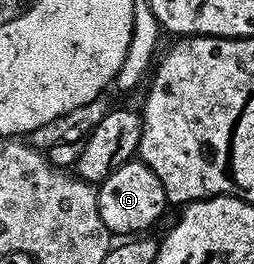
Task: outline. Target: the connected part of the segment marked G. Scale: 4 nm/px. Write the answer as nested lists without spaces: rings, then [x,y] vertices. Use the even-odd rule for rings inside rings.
[[[130,161],[119,165],[119,169],[112,171],[97,187],[97,204],[99,217],[103,217],[103,225],[117,237],[137,237],[148,227],[153,227],[161,219],[161,214],[167,208],[165,186],[159,177],[140,161]]]

